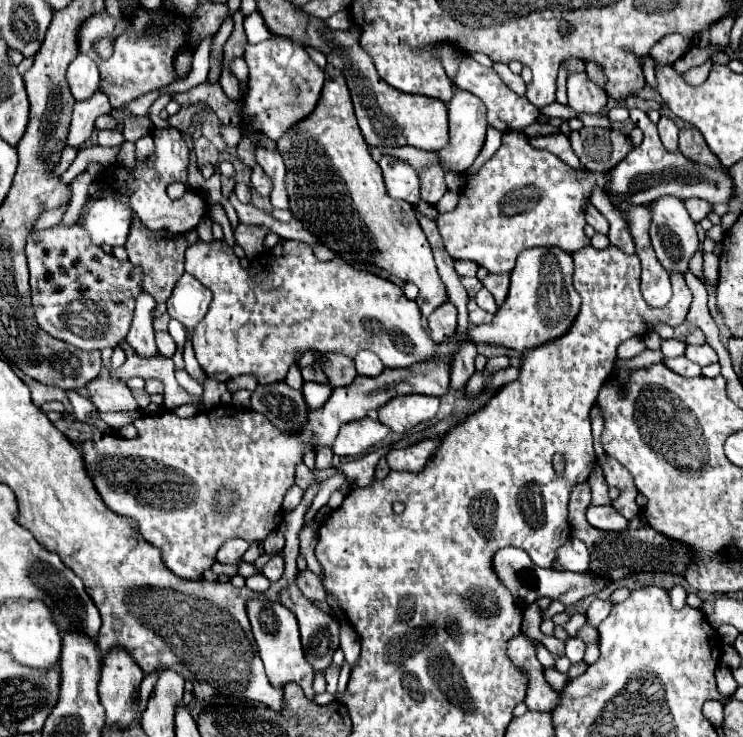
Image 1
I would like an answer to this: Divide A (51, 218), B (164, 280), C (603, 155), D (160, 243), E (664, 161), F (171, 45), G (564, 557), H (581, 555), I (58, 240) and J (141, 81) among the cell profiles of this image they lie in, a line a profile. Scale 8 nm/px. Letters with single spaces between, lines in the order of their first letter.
A
B D
C
E
F J
G H
I

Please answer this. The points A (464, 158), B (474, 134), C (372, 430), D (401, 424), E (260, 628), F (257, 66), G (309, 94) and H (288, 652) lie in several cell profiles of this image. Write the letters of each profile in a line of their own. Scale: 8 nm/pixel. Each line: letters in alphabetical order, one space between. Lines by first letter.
A B
C
D
E H
F G

